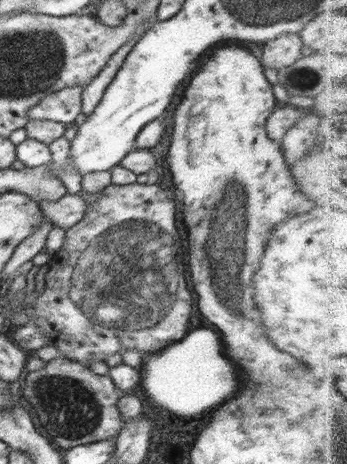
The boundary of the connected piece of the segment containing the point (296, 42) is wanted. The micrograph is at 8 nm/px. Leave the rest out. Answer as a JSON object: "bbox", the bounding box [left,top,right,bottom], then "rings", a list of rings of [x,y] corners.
{"bbox":[260,32,306,70],"rings":[[[291,32],[266,42],[267,44],[263,44],[265,52],[260,52],[260,59],[262,64],[269,68],[277,70],[287,68],[287,66],[295,64],[306,53],[302,38]]]}

